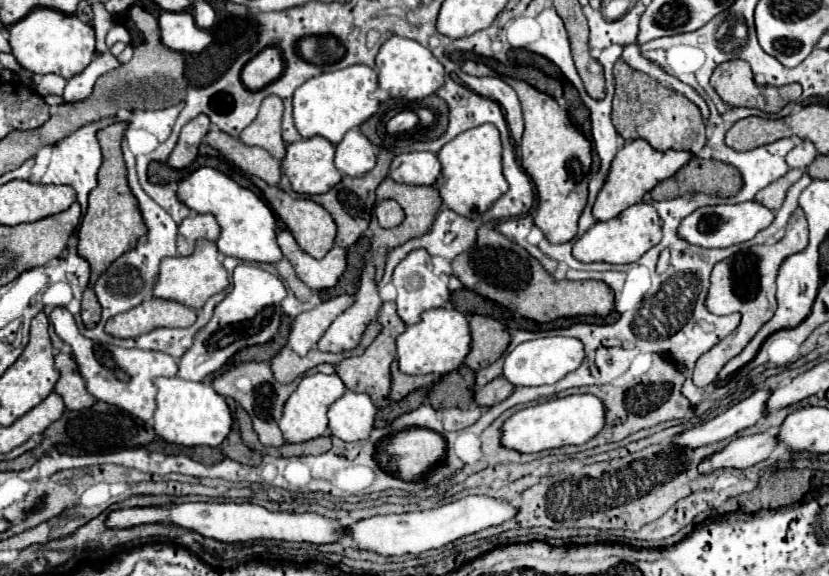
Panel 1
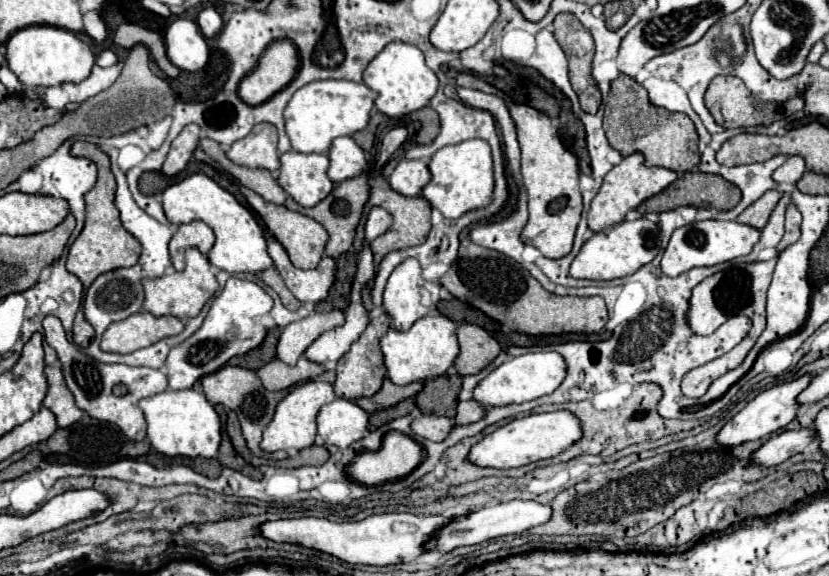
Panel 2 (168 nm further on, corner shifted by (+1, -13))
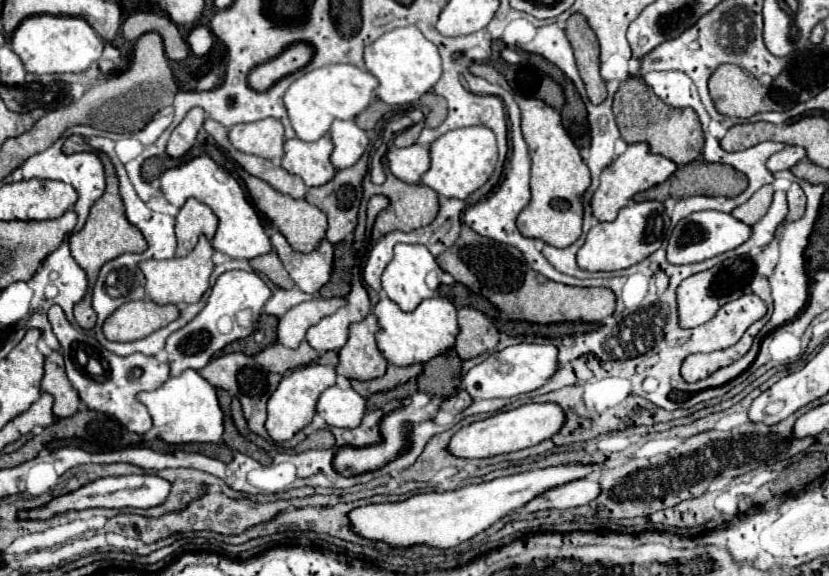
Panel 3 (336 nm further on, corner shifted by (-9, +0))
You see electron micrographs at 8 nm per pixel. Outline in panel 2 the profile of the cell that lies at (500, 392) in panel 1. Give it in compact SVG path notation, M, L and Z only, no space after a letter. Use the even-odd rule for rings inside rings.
M467 400L467 402L459 402L457 404L457 414L455 414L455 424L471 424L477 422L485 416L485 408L475 402L475 400Z

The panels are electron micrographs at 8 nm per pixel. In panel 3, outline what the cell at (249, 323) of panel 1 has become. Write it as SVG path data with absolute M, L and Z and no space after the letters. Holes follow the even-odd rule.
M227 271L223 273L217 283L211 289L209 301L203 307L203 311L189 321L185 327L179 331L171 333L165 345L165 351L169 353L169 365L171 365L171 375L181 375L185 369L195 369L201 371L217 353L223 351L225 345L249 337L257 327L255 323L259 321L259 315L263 311L263 305L271 297L271 289L265 285L265 281L255 273L255 271ZM241 309L251 309L253 313L253 325L251 327L241 327L235 319L235 313Z

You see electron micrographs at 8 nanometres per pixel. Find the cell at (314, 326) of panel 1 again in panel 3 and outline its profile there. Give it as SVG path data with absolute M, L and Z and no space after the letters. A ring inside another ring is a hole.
M318 292L312 295L313 301L299 303L297 307L289 309L279 319L277 337L279 337L281 345L285 345L289 349L297 349L313 325L317 325L323 317L337 313L347 303L346 299L342 297L326 299L321 297Z

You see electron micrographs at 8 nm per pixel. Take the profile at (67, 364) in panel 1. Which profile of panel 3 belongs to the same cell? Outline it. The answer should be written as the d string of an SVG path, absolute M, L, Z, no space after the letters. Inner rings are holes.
M53 351L45 359L45 375L43 375L41 387L45 393L51 393L55 397L53 415L57 419L71 417L79 411L81 399L79 399L79 393L73 389L71 381L67 379L65 363L63 363L63 357L59 351Z

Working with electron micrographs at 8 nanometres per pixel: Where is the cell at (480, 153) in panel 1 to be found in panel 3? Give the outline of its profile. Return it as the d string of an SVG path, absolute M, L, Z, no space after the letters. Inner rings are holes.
M463 127L441 135L429 149L433 161L427 173L423 173L421 183L435 189L443 197L467 199L471 193L481 189L493 175L497 163L497 141L489 127Z

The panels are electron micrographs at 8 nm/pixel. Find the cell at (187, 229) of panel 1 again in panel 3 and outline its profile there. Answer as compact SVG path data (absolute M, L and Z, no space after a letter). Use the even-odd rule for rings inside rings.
M187 199L187 203L181 207L175 223L175 235L177 235L177 255L185 257L193 247L197 245L197 239L205 235L209 241L213 239L217 231L217 217L215 213L197 199Z

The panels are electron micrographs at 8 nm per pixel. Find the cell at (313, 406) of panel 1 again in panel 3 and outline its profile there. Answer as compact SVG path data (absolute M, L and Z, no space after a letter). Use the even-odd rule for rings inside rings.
M307 365L301 369L291 371L289 375L283 377L283 381L279 383L277 391L271 395L269 403L267 403L267 433L269 437L279 443L285 439L291 439L295 433L303 431L307 425L311 425L315 413L317 413L317 401L319 395L333 387L337 379L335 367L325 367L325 365Z

